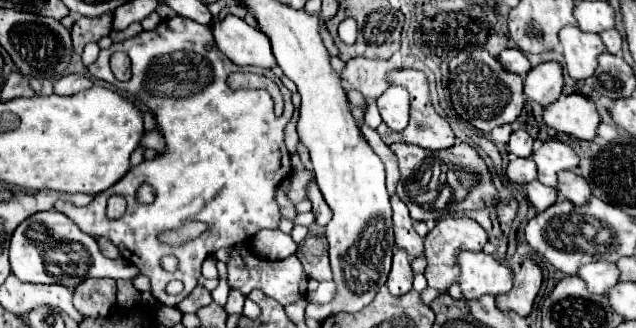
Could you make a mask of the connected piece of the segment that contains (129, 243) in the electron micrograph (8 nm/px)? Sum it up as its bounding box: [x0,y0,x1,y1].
[54,16,294,306]

